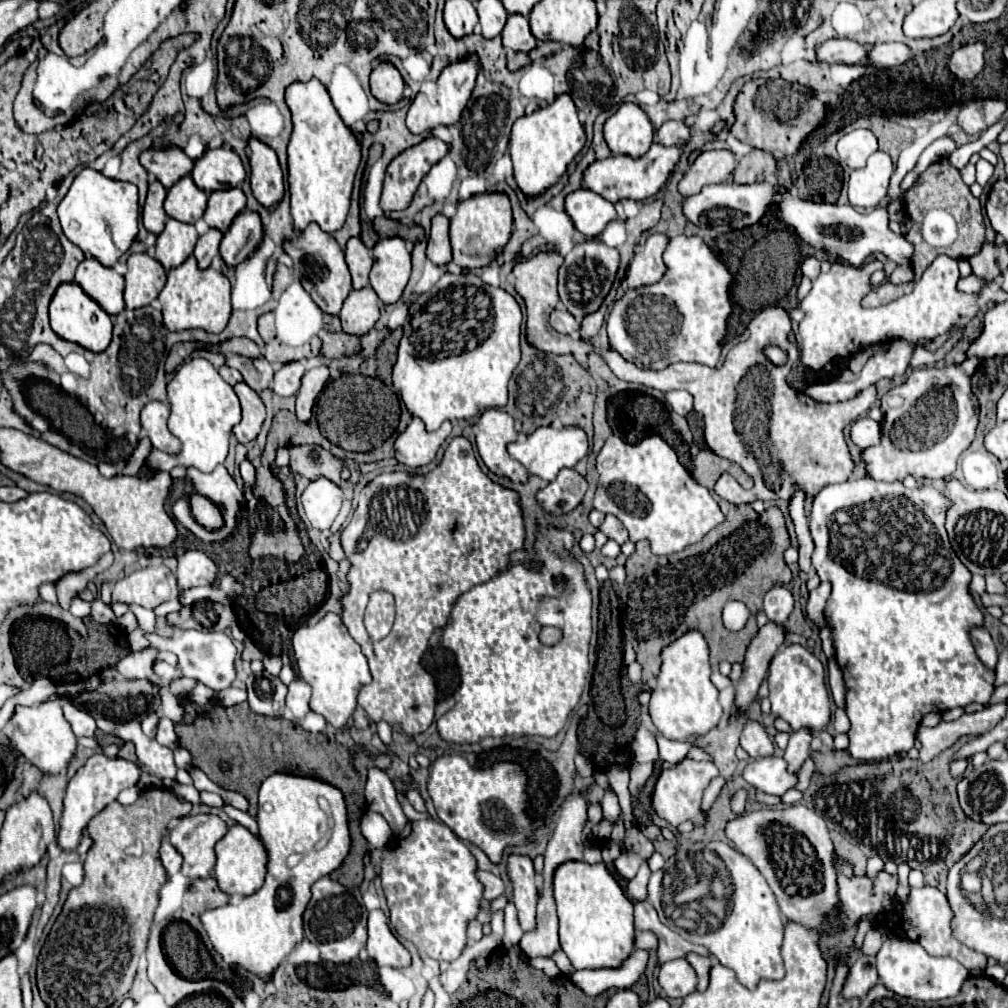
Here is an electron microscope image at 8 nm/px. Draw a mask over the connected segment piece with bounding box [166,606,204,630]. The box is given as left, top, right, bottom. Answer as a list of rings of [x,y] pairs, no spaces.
[[[190,606],[180,608],[178,612],[172,612],[172,614],[168,614],[166,618],[168,618],[170,624],[174,624],[174,626],[178,626],[178,628],[200,628],[200,630],[204,628],[204,626],[194,618],[194,610],[192,610]]]

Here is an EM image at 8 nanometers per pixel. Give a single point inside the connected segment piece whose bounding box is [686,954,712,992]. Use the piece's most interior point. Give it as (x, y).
(701, 964)

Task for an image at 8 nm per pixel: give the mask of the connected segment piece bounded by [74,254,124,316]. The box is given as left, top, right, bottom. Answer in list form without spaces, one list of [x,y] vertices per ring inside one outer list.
[[[86,254],[78,264],[74,282],[80,284],[82,290],[92,296],[110,316],[124,310],[124,278],[114,272],[114,268],[102,266],[96,258],[90,258],[90,254]]]

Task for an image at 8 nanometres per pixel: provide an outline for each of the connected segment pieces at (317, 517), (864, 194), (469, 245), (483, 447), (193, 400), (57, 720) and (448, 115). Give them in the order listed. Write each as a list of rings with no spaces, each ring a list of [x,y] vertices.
[[[316,478],[306,486],[300,500],[312,526],[328,530],[342,506],[342,488],[328,478]]]
[[[874,152],[868,164],[850,174],[848,198],[850,204],[860,208],[874,208],[886,198],[888,182],[892,174],[892,160],[884,152]]]
[[[482,192],[470,196],[468,200],[460,200],[456,206],[456,214],[450,218],[450,242],[452,242],[452,262],[462,268],[480,268],[488,264],[508,242],[512,230],[512,206],[506,192]]]
[[[488,408],[476,422],[476,446],[484,464],[500,476],[526,482],[526,468],[506,452],[506,444],[514,442],[516,436],[512,416],[500,408]]]
[[[190,358],[178,366],[174,378],[168,382],[168,404],[168,428],[182,442],[182,450],[178,454],[180,464],[194,466],[200,472],[212,472],[226,460],[232,426],[240,422],[240,402],[232,386],[222,380],[208,360]]]
[[[66,694],[64,696],[52,696],[38,706],[20,706],[18,704],[14,708],[14,716],[10,718],[10,724],[12,724],[10,742],[16,746],[16,750],[30,764],[38,766],[42,772],[58,774],[58,772],[66,770],[66,766],[74,754],[74,748],[76,748],[74,732],[62,714],[64,698],[66,698]]]
[[[468,54],[466,58],[458,58],[458,62],[450,62],[448,66],[444,66],[444,70],[440,72],[438,80],[436,80],[436,94],[434,96],[426,96],[422,92],[416,94],[416,98],[412,100],[410,108],[408,108],[408,118],[406,118],[406,126],[414,132],[428,132],[434,126],[450,126],[454,122],[458,122],[462,110],[466,108],[472,88],[476,84],[476,76],[478,70],[482,68],[480,58],[476,54]]]

